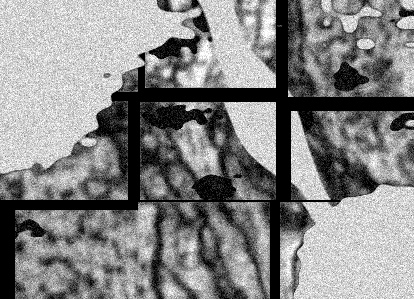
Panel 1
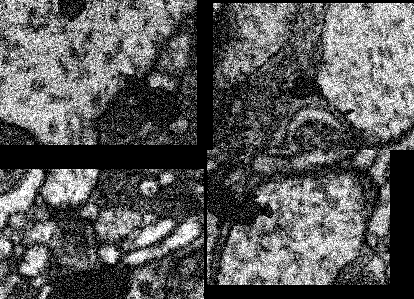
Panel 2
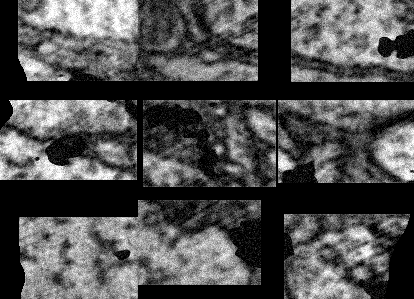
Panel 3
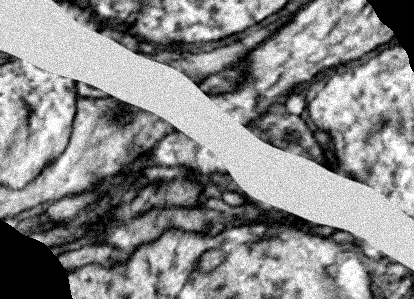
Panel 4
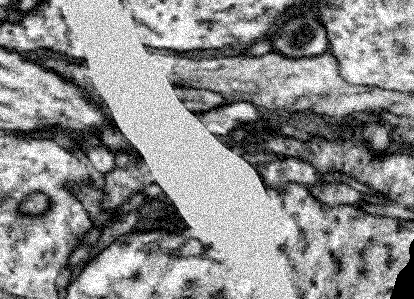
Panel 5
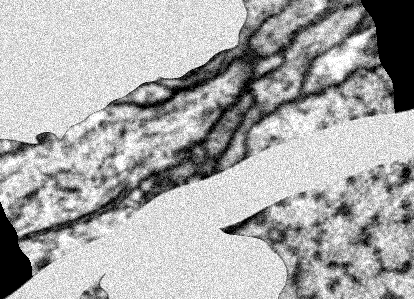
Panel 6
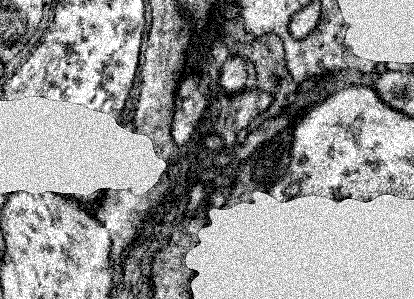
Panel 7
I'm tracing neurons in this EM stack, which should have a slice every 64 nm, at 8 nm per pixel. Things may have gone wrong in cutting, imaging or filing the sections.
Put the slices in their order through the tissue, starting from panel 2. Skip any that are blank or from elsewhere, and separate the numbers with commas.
2, 3, 7, 5, 4, 1, 6

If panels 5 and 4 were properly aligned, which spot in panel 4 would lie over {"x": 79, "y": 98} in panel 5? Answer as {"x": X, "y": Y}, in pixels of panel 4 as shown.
{"x": 286, "y": 48}

